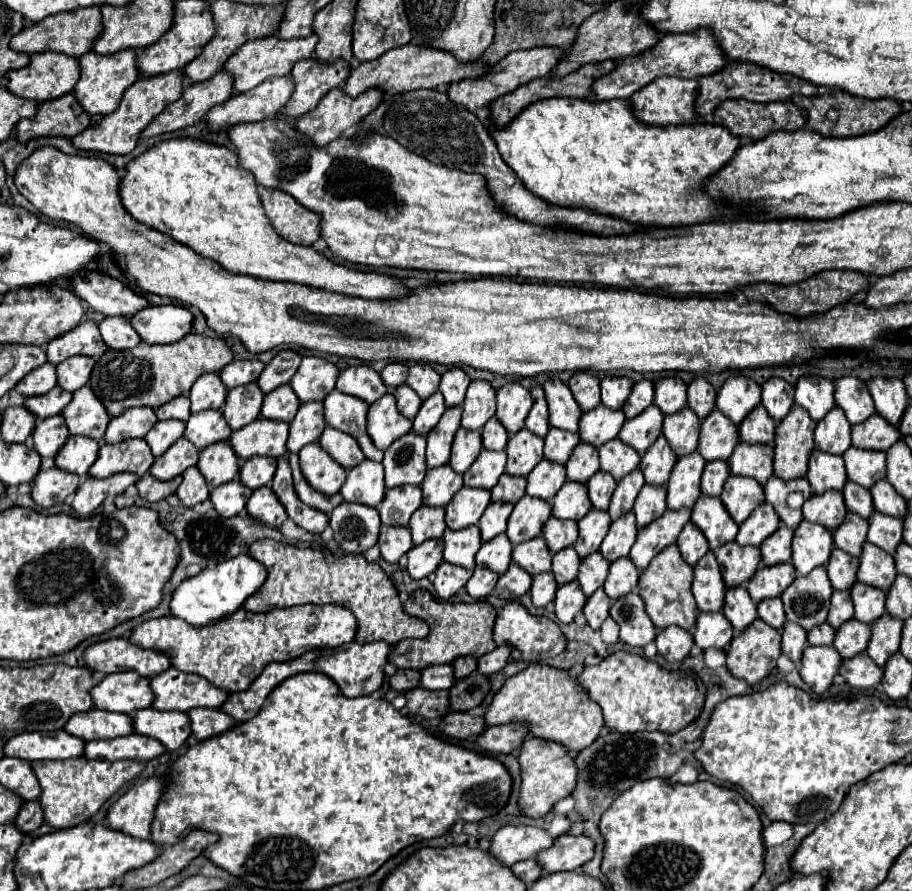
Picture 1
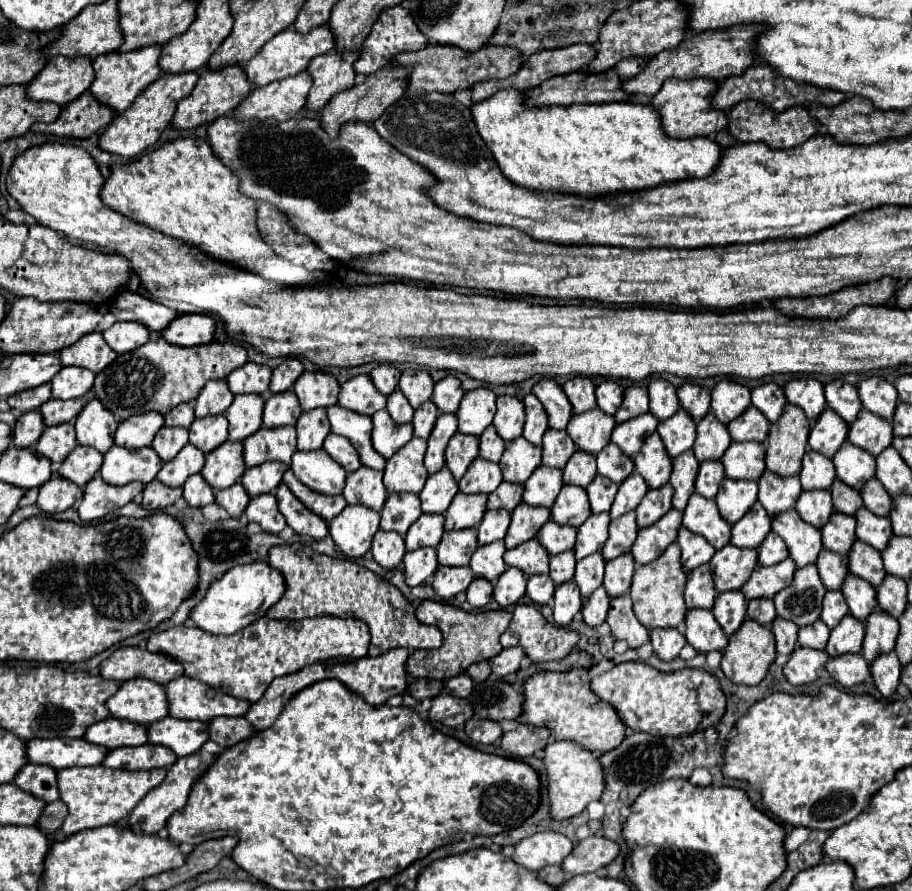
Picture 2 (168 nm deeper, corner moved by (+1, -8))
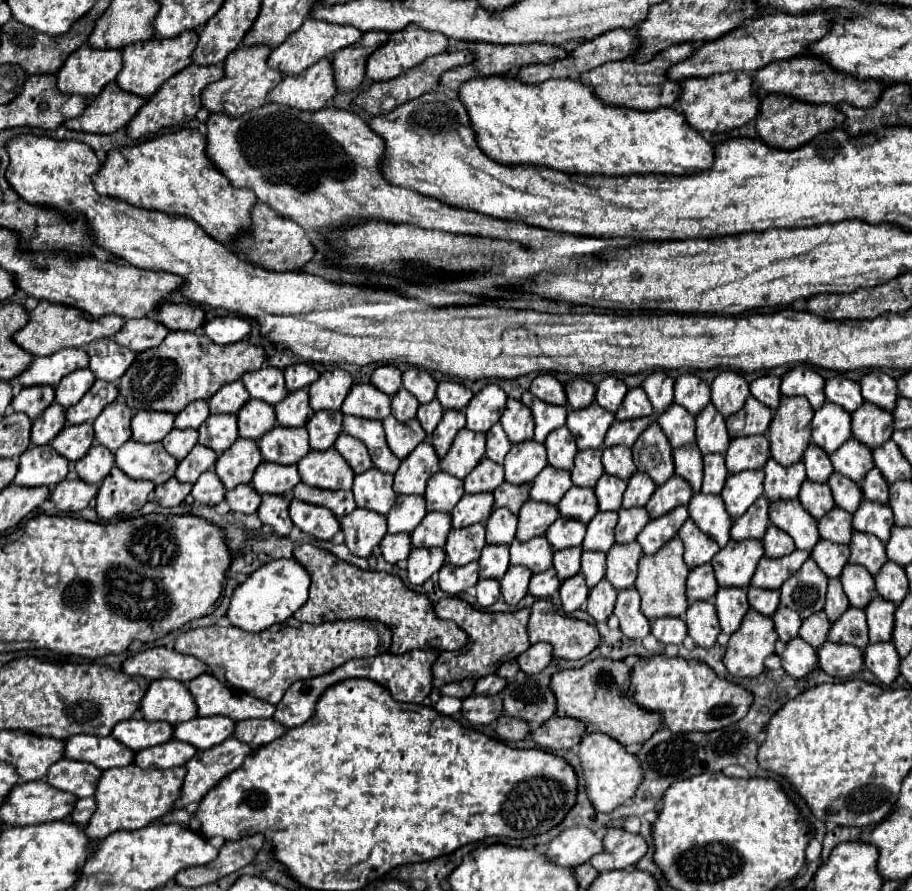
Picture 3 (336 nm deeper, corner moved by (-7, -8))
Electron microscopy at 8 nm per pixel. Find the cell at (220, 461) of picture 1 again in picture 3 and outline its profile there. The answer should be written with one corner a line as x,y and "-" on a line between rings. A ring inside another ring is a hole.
239,437
229,451
223,451
223,455
215,463
215,473
223,481
227,489
233,489
241,483
249,483
257,465
261,463
261,453
257,447
257,441

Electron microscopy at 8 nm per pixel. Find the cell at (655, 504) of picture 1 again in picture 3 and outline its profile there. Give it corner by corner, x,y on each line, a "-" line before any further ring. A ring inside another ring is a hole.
673,475
667,483
663,483
661,487
655,489
655,493
651,495
645,509
651,519
657,519
679,505
687,505
691,497
693,497
691,485
685,479

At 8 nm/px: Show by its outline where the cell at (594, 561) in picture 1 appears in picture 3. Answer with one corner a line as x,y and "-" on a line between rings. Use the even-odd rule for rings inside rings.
583,551
581,555
581,573
591,587
595,587
605,577
605,553
597,551

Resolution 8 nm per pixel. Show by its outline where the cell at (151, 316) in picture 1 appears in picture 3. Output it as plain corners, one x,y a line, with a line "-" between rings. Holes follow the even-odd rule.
227,315
227,317
217,317
213,321
207,321
203,325
203,331
217,345
229,345
229,343
237,343
237,341
247,339
251,333
251,323
243,317

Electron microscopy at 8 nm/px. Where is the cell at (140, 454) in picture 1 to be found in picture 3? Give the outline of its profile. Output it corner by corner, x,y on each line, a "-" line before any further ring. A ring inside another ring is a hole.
133,439
123,443
117,453
117,467
133,479
149,479
155,485
165,483
175,475
177,459
173,459
161,443
141,445

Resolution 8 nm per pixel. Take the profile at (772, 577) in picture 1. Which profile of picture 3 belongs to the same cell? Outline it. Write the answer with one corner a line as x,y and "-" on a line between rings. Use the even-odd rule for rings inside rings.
795,549
789,555
783,555
781,559
763,557
757,565
751,585
761,589
781,589
785,579
789,579
789,575
793,575
807,559
809,559
809,551
799,551
799,549

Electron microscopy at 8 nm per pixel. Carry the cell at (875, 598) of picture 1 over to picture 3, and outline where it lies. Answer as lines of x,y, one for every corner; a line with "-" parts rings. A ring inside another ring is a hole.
847,563
843,567
839,579
849,597
849,603
853,607
865,609
869,605
869,601
873,599
873,591
875,591
873,575
869,575
869,571
865,571
865,567
861,567
861,565

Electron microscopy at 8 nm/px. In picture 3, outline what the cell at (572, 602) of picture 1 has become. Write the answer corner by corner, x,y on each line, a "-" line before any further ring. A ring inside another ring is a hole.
577,573
577,575
573,575
573,577
569,577
567,581
561,583
559,593
561,593
563,611
565,611
565,613
571,613
571,611
579,609
579,607
587,601
587,597
589,597
589,587
585,585
583,575

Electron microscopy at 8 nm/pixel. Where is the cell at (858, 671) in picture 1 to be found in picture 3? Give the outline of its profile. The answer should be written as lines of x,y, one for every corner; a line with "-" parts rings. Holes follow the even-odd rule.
825,641
825,647
817,649
817,665
831,677
845,679
861,671
863,653
853,645
841,645

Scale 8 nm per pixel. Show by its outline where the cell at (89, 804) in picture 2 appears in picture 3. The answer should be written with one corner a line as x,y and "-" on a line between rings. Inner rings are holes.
127,765
127,767
115,767
115,769
103,771
103,777
99,779
99,785
95,791
97,811
89,821
89,825
85,827
87,835
93,841
103,841
115,831
123,831
123,829
135,831
171,813
175,809
175,799
179,799
185,775
187,775
187,767
145,771
137,765

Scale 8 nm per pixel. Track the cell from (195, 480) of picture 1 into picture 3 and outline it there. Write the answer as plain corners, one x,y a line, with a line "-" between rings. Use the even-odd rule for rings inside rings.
205,471
193,485
191,495
195,501
199,501
203,505
217,505
225,499
225,487
223,487
221,479
217,479
215,471

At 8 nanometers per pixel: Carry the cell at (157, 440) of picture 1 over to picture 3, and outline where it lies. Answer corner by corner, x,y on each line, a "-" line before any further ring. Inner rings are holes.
173,429
165,439
163,445
169,455
173,455
177,461
185,459
187,453
197,445
197,431
195,429

